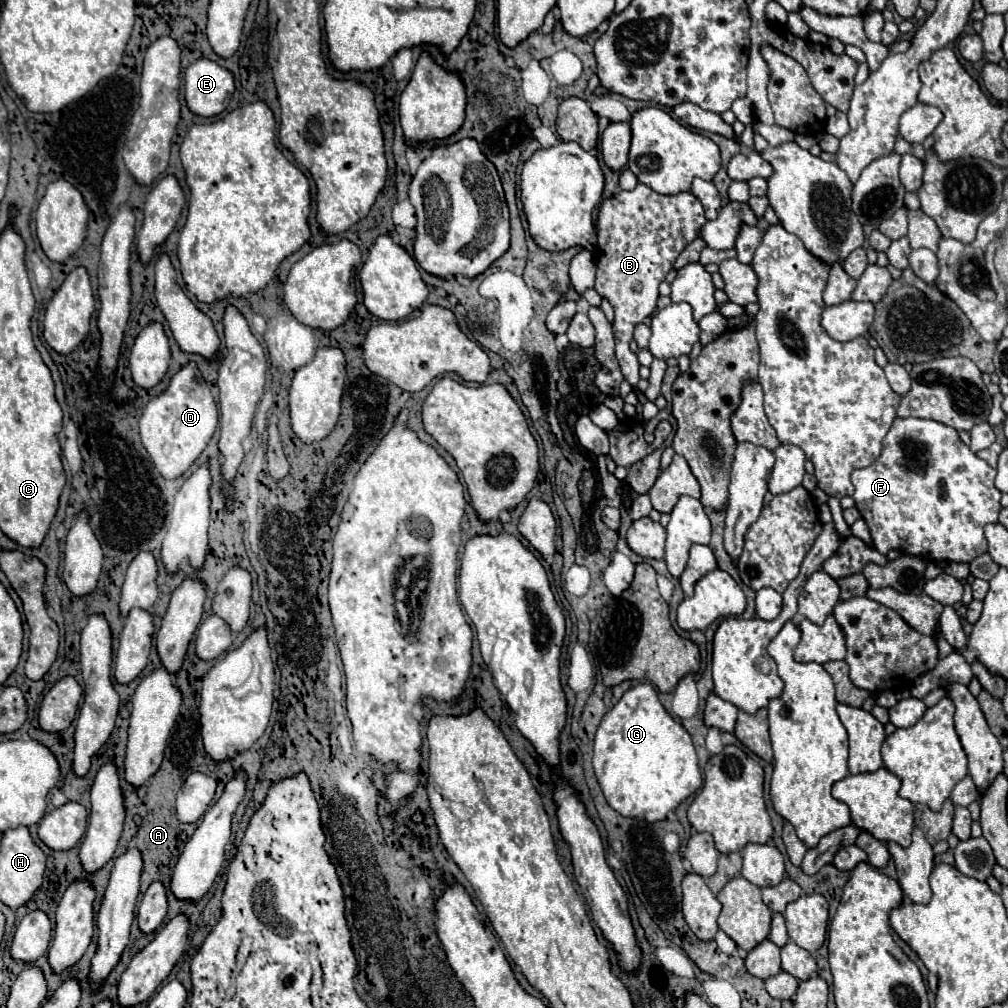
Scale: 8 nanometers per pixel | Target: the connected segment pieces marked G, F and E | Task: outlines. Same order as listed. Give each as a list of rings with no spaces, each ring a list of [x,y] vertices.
[[[649,683],[631,687],[621,697],[621,701],[603,717],[595,735],[593,769],[607,803],[617,813],[621,813],[623,817],[645,819],[649,823],[663,821],[669,811],[675,811],[681,801],[685,801],[703,785],[697,765],[697,753],[689,733],[683,729],[683,725],[675,723],[675,719],[663,709],[655,689]]]
[[[895,417],[889,433],[883,439],[883,451],[875,463],[851,473],[855,485],[855,505],[865,519],[875,547],[887,555],[889,549],[897,549],[907,555],[921,557],[925,561],[955,561],[971,563],[975,557],[987,551],[983,527],[997,523],[1001,505],[1001,491],[993,485],[997,471],[979,459],[949,425],[917,419],[917,417]]]
[[[199,59],[185,71],[185,101],[191,113],[215,117],[225,111],[227,95],[235,89],[231,71],[209,59]]]

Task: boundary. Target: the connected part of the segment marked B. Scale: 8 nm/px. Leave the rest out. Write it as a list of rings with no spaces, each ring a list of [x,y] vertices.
[[[637,185],[631,191],[619,191],[611,199],[603,201],[597,217],[597,279],[595,291],[605,297],[613,309],[613,333],[615,333],[615,353],[625,379],[631,383],[633,393],[639,403],[647,397],[637,389],[639,383],[639,361],[629,349],[635,325],[643,323],[655,309],[659,299],[659,283],[671,271],[677,255],[689,245],[697,235],[701,225],[705,225],[705,211],[699,199],[691,191],[677,195],[661,195],[647,185]]]

